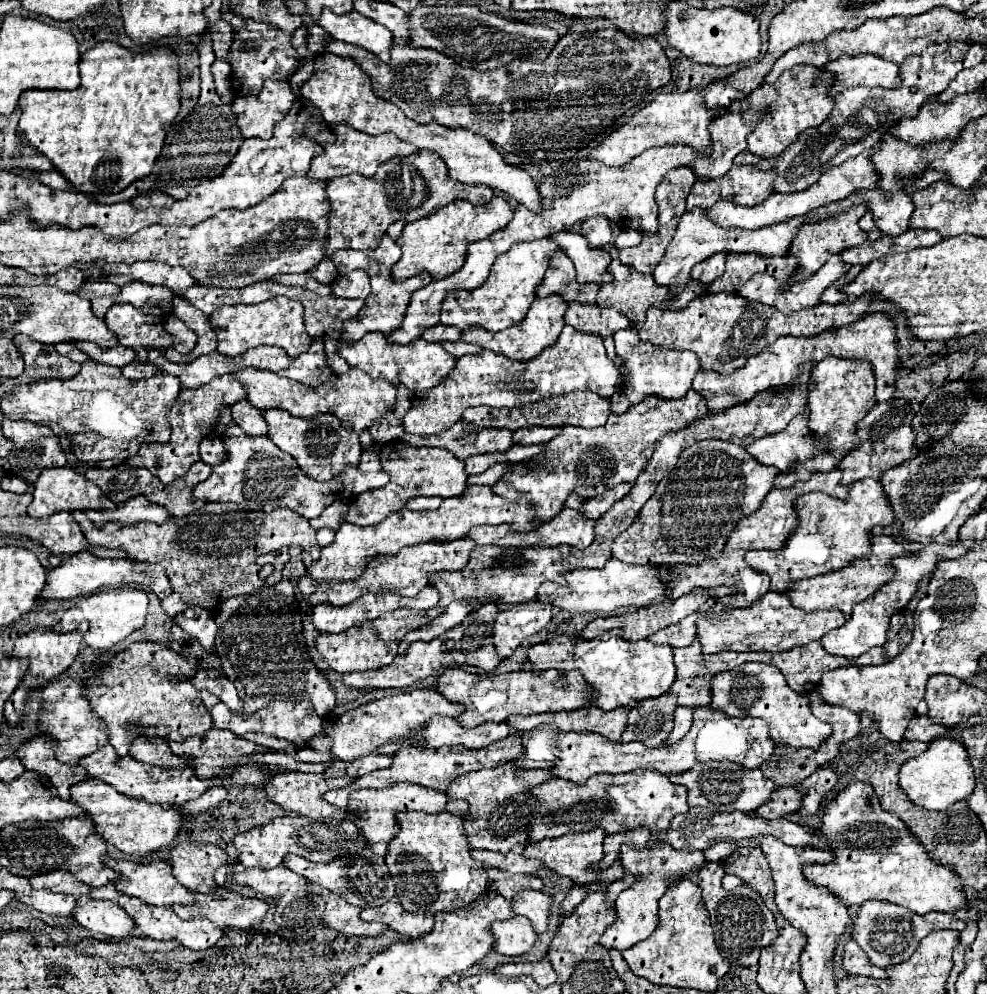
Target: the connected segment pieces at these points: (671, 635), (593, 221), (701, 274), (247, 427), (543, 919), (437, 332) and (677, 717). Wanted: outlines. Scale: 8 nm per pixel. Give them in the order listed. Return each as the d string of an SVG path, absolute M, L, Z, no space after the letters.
M698 610L698 612L690 614L688 618L684 618L682 622L658 630L656 634L650 636L650 640L652 640L654 644L670 644L670 646L674 646L674 648L676 648L676 646L688 646L688 644L692 644L692 640L696 638L696 620L702 618L704 614L706 614L704 610Z
M592 216L580 224L580 234L590 242L590 248L604 248L612 242L612 226L606 216Z
M718 252L718 254L714 254L714 256L710 256L710 258L702 260L702 262L698 262L692 268L692 278L710 284L714 278L718 278L724 272L724 260L726 260L726 254Z
M246 398L232 406L232 418L250 436L262 436L268 432L268 424L262 418L262 410L256 410Z
M524 890L522 894L518 894L514 900L514 910L520 916L526 916L534 930L538 934L544 934L548 930L548 920L550 920L550 908L554 904L554 896L540 890Z
M436 324L434 328L430 328L422 334L422 338L428 342L446 342L446 340L456 342L456 340L460 340L460 336L462 336L462 332L458 328L444 326L444 324Z
M688 706L676 708L676 710L674 710L674 730L672 730L670 744L676 742L676 734L688 732L690 726L692 726L692 708L688 708Z

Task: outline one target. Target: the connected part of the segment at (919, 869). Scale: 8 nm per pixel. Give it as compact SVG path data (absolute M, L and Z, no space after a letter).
M852 782L826 808L820 830L830 838L836 860L832 864L806 864L804 876L830 888L848 906L860 906L866 900L888 900L916 914L968 910L968 898L962 890L962 878L948 866L934 862L924 846L906 832L904 822L880 808L878 796L866 782Z

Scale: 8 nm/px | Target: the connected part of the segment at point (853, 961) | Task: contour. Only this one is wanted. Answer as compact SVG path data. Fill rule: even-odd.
M846 942L844 946L844 968L848 974L864 974L864 976L874 976L874 978L884 978L884 970L874 966L870 958L866 958L866 952L854 942Z

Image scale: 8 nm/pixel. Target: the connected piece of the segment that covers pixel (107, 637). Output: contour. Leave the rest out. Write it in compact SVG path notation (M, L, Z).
M110 588L96 592L84 600L80 600L76 606L68 608L60 620L60 632L72 632L78 628L80 622L88 622L90 628L84 632L84 642L94 648L94 650L108 650L126 636L130 636L134 630L144 626L146 618L146 606L148 606L148 596L144 590L138 588Z

